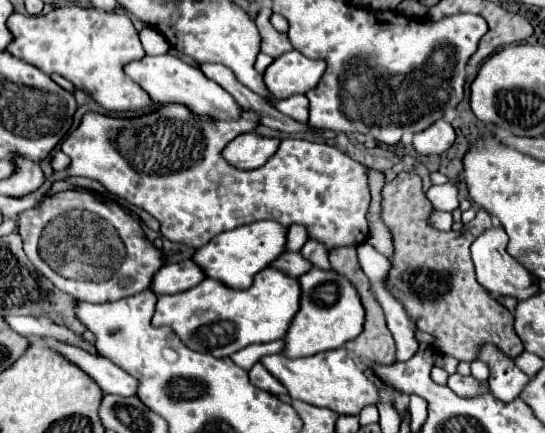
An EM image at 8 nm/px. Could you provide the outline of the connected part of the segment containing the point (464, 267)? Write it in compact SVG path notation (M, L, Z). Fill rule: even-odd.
M401 172L393 182L383 186L381 196L383 196L383 200L381 200L381 220L391 230L393 246L395 246L393 256L389 260L393 264L391 264L389 274L387 274L383 284L403 304L403 308L407 310L409 318L417 324L417 328L435 338L433 348L439 354L453 356L457 360L473 362L477 346L483 344L483 342L493 342L507 356L519 356L525 348L523 348L523 342L519 340L519 336L513 330L513 316L507 308L497 304L497 300L477 282L473 262L471 262L471 254L469 254L471 242L483 230L487 230L493 224L491 216L485 210L479 210L477 216L471 220L471 224L465 224L461 232L435 232L427 224L427 216L433 208L431 208L431 202L427 200L427 196L421 188L421 178L415 172Z

